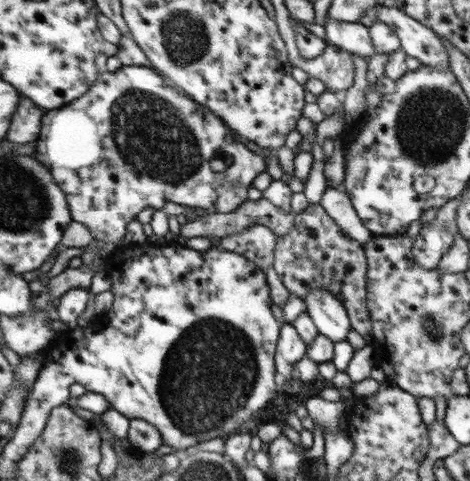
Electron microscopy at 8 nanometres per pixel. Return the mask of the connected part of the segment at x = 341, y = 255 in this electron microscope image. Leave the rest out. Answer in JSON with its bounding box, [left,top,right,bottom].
[274,204,374,343]

